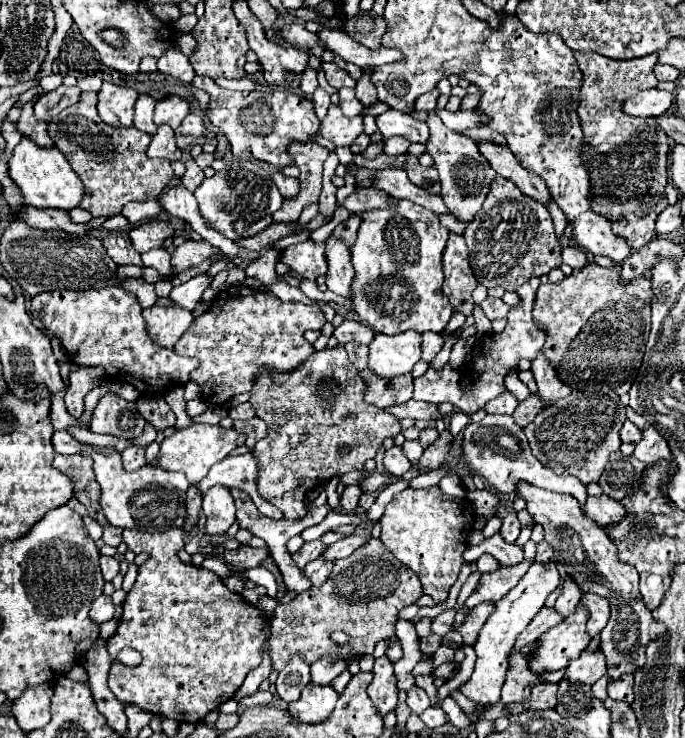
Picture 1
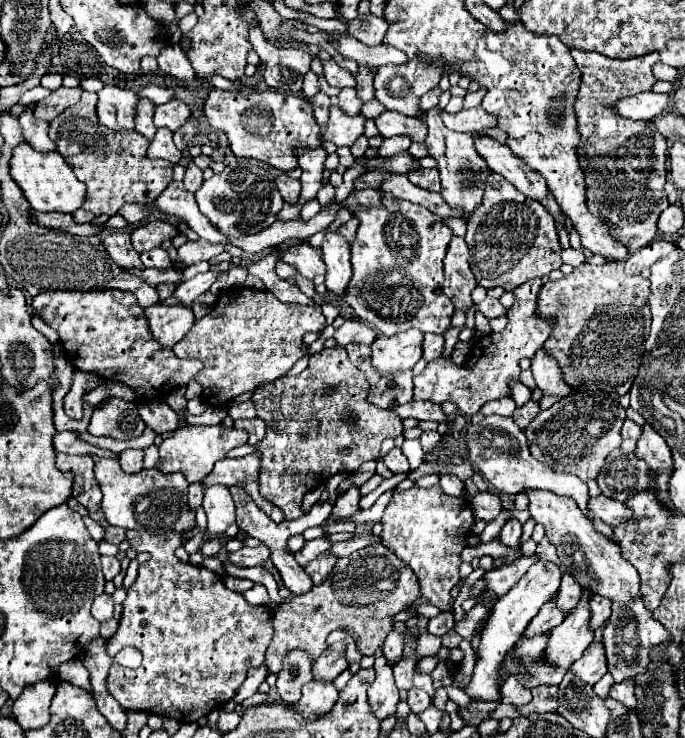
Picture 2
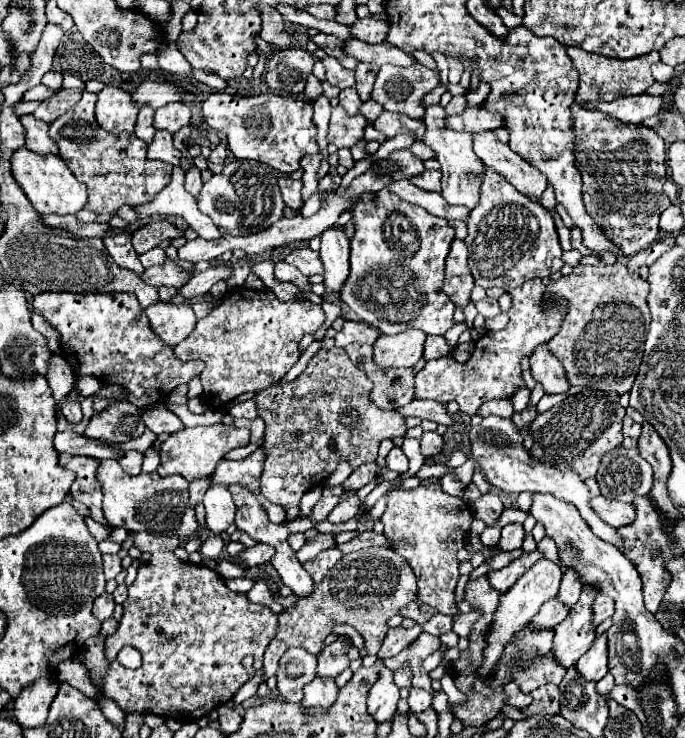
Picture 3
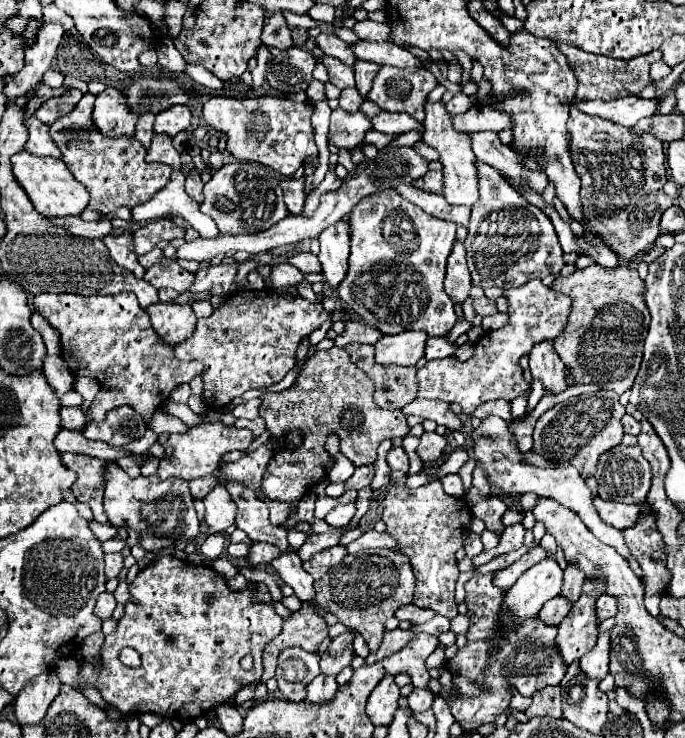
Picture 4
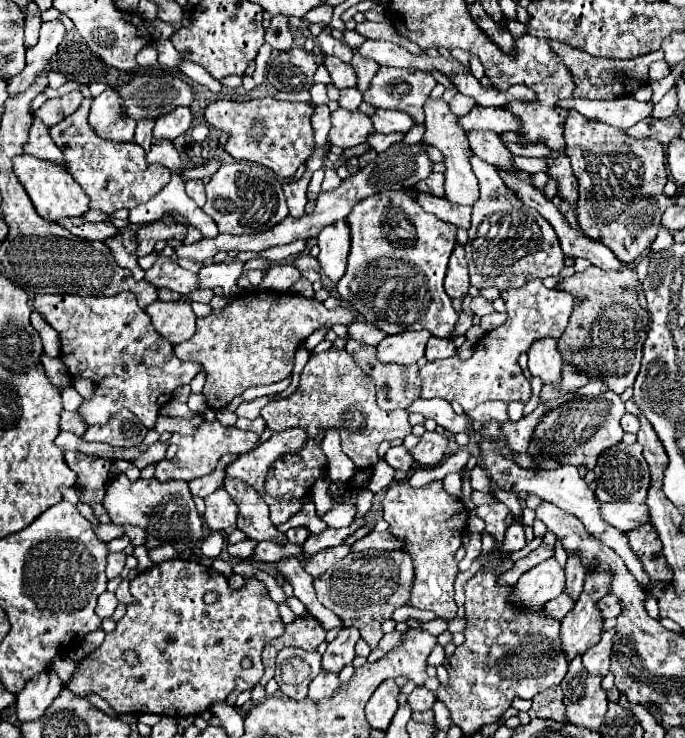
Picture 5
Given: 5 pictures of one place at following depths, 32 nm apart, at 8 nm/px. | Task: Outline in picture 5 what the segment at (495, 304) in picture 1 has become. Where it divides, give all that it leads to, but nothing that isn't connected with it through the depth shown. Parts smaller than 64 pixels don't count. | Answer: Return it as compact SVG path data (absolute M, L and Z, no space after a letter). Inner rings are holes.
M482 296L472 298L470 308L472 308L472 312L474 312L476 316L486 316L486 314L492 314L492 312L494 312L492 302L490 302L490 300L486 300L486 298L482 298Z

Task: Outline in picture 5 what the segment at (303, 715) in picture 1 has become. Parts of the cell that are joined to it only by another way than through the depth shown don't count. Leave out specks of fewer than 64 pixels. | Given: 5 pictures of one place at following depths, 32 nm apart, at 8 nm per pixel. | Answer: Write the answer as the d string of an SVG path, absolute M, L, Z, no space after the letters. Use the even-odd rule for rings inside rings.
M320 672L308 686L308 698L318 702L320 698L332 698L332 694L338 690L338 674Z

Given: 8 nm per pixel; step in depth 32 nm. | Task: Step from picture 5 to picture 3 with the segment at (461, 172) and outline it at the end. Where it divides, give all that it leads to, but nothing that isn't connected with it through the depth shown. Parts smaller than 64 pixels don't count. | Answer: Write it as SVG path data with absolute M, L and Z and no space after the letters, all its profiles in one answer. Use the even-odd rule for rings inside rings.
M440 104L426 108L424 144L434 150L436 160L442 166L440 170L442 170L442 196L444 196L444 200L452 206L458 204L458 206L466 206L472 210L480 202L480 186L484 180L484 168L486 166L474 154L472 134L462 134L462 132L454 132L450 128L446 128L444 120L442 120L442 112L444 112L444 108Z

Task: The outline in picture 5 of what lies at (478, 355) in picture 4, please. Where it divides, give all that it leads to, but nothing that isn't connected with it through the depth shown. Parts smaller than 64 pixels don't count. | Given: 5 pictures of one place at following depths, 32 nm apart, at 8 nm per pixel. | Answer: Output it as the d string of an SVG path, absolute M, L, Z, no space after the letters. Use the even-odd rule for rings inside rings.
M532 280L522 288L504 290L502 298L506 302L508 320L500 328L484 334L478 342L472 358L460 360L458 356L446 360L432 360L420 368L422 392L420 398L442 398L448 402L458 402L464 412L476 408L486 400L524 400L530 398L530 382L524 378L518 366L520 354L526 354L530 346L542 338L556 338L564 332L568 316L572 312L572 296L558 290L548 290L540 280Z

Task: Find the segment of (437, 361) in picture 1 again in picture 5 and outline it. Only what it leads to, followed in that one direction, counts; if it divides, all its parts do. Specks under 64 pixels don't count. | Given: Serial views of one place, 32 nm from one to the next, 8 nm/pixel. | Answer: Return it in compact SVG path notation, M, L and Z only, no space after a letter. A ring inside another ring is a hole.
M461 311L451 340L460 335L465 335L472 325L472 317L469 317L464 311Z

